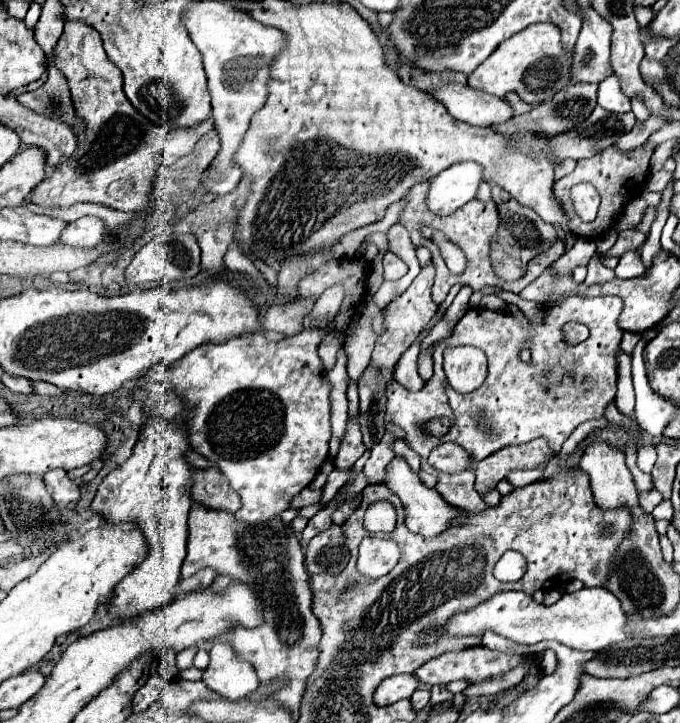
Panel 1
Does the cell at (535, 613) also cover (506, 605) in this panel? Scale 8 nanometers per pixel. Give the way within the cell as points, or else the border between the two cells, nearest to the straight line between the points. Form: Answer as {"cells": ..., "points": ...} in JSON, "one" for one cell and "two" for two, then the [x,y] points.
{"cells":"one","points":[[510,607]]}

